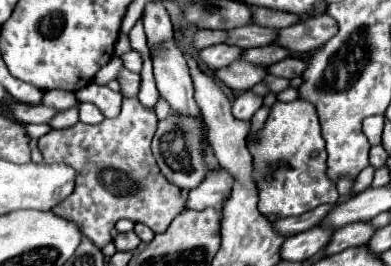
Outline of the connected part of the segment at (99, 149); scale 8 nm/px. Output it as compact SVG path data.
M131 97L123 99L123 109L115 119L105 119L97 125L75 123L67 129L53 129L39 139L45 163L67 163L77 171L75 191L52 211L77 223L83 235L99 249L111 243L109 231L123 217L161 233L187 209L187 197L155 165L155 157L151 155L155 129L155 111L143 107L137 97Z

